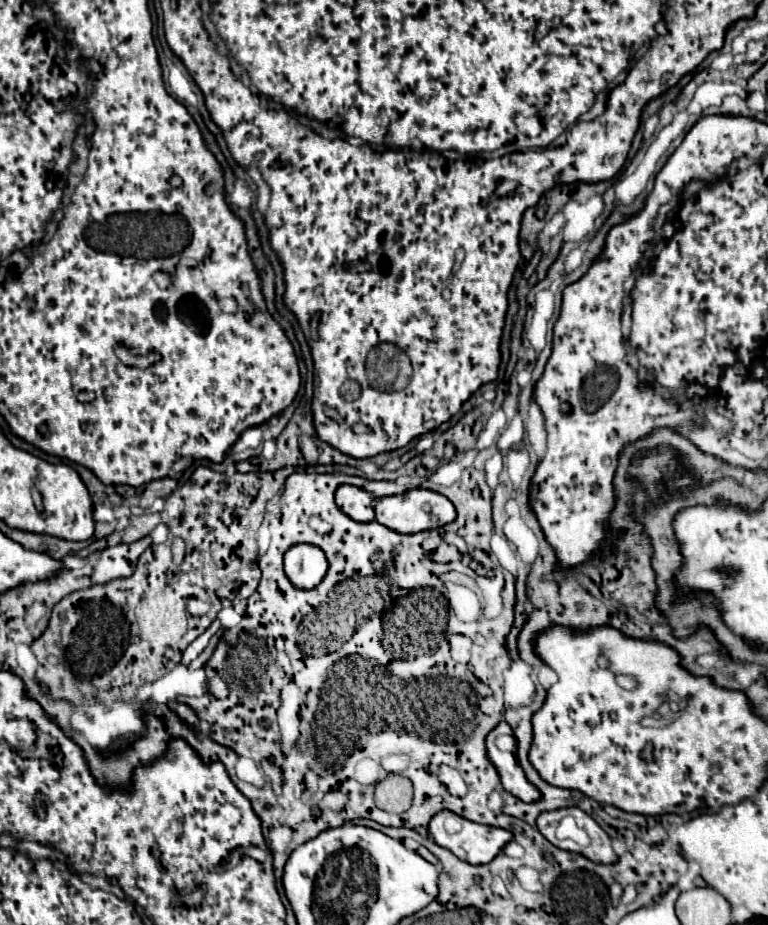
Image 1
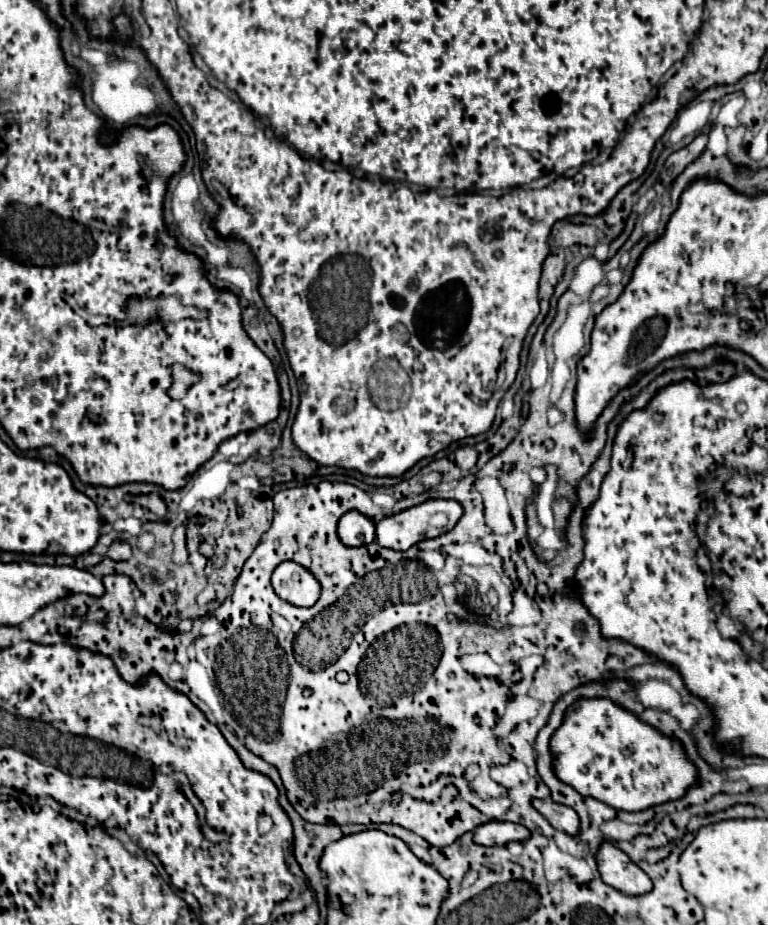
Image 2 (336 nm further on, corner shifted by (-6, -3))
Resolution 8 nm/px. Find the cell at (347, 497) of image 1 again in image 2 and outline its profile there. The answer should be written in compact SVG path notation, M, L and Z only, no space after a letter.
M358 510L346 512L338 522L338 538L346 546L364 546L374 540L374 522L372 518L360 514Z

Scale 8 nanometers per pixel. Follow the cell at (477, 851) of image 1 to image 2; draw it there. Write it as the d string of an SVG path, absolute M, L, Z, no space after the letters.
M488 822L474 830L474 842L480 846L506 846L508 842L524 842L530 830L514 822Z

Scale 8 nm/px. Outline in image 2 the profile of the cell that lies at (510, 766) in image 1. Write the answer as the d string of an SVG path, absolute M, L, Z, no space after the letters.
M532 800L532 806L556 828L568 834L578 834L578 814L564 804L556 804L552 800Z

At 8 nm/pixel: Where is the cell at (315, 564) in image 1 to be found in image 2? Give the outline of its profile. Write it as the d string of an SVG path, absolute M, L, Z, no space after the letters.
M286 560L272 574L274 592L294 604L294 606L312 606L320 598L320 582L304 566Z

